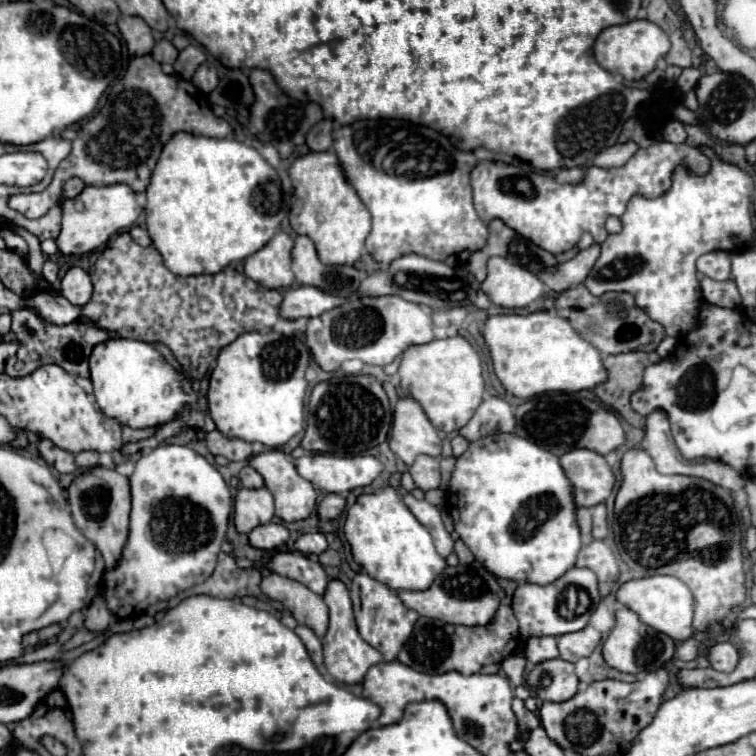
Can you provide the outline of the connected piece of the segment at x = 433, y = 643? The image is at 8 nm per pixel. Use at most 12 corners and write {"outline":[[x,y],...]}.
{"outline":[[511,606],[485,626],[419,618],[397,660],[465,676],[519,646]]}

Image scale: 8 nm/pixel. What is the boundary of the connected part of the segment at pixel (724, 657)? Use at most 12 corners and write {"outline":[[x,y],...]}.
{"outline":[[731,642],[707,648],[711,668],[731,672],[739,650]]}

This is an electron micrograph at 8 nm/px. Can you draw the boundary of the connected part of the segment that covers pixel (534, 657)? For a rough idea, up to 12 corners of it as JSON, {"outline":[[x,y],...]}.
{"outline":[[553,636],[529,638],[525,658],[531,664],[559,658]]}

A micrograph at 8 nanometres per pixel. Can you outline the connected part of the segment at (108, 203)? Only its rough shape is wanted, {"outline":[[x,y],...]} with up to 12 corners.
{"outline":[[127,184],[61,202],[57,248],[87,254],[141,214]]}

